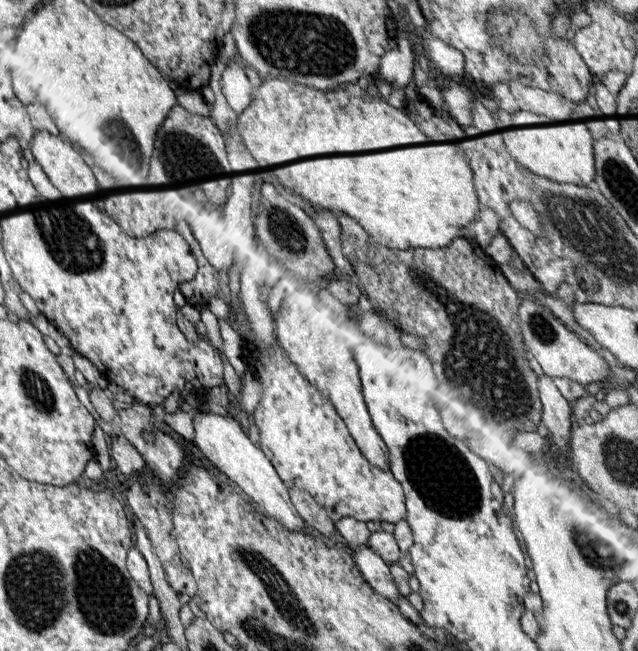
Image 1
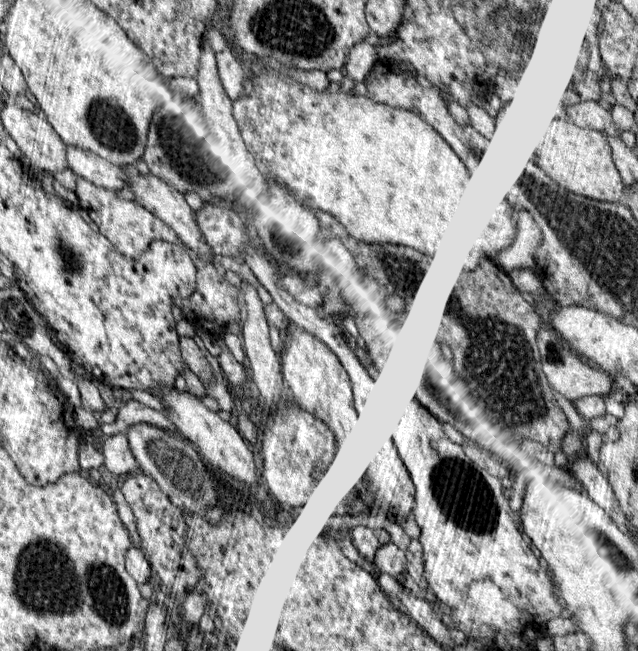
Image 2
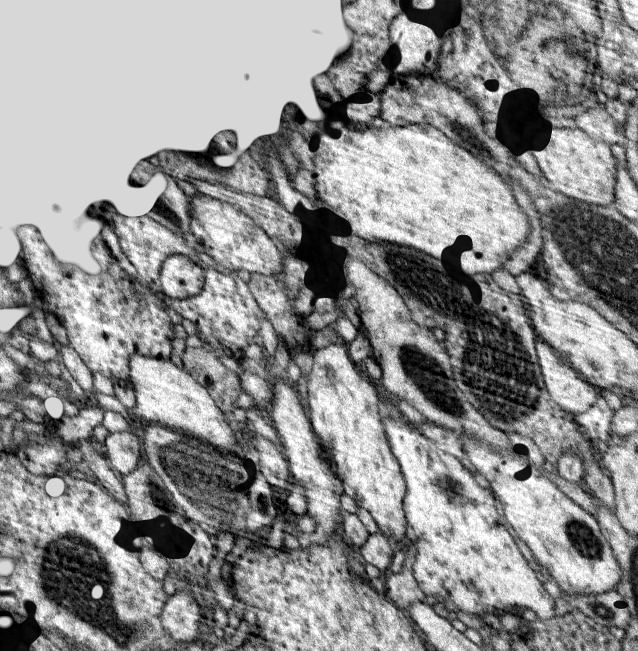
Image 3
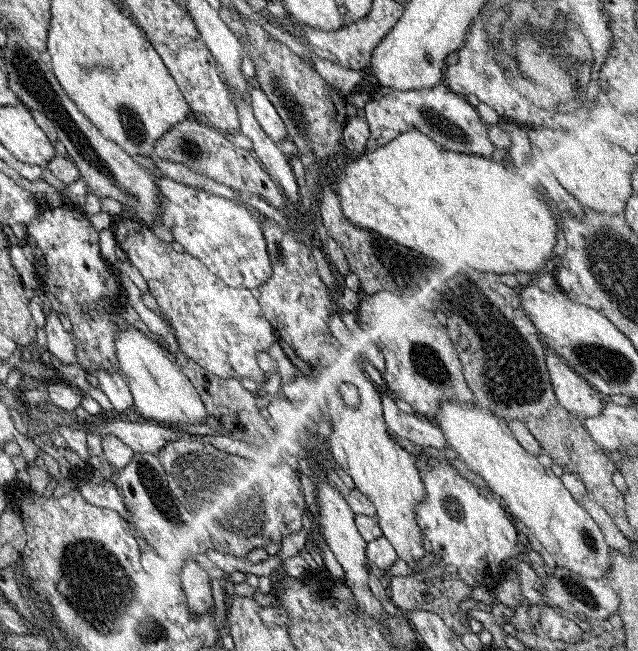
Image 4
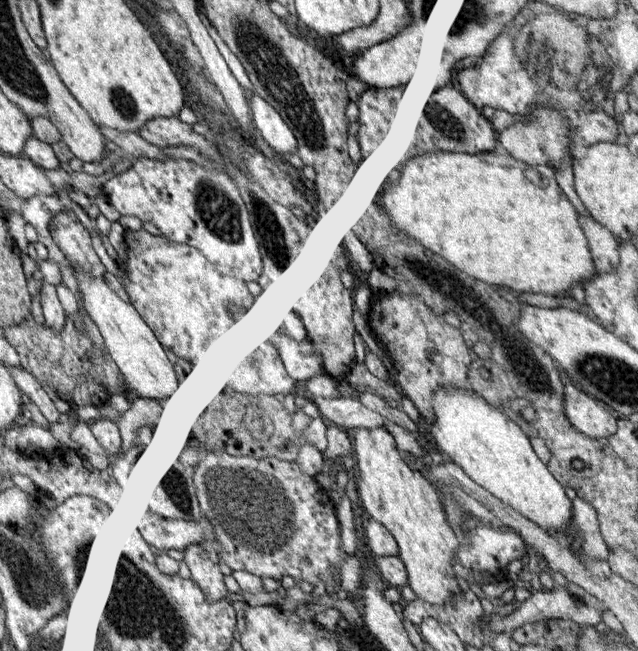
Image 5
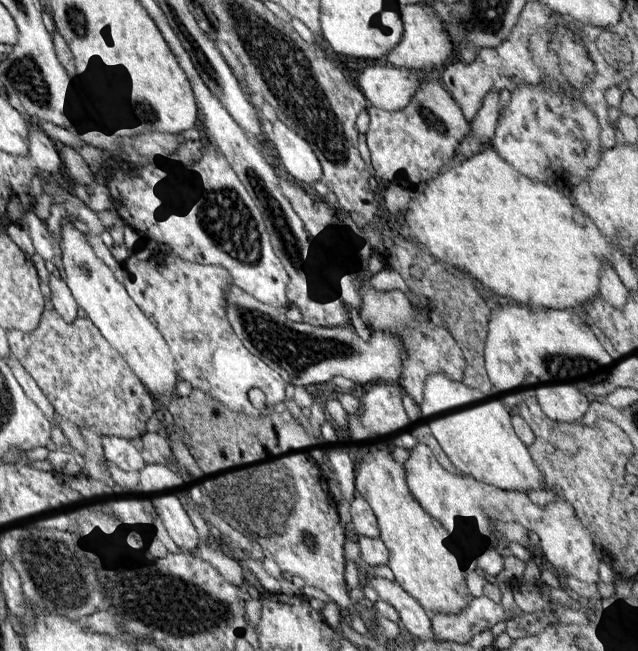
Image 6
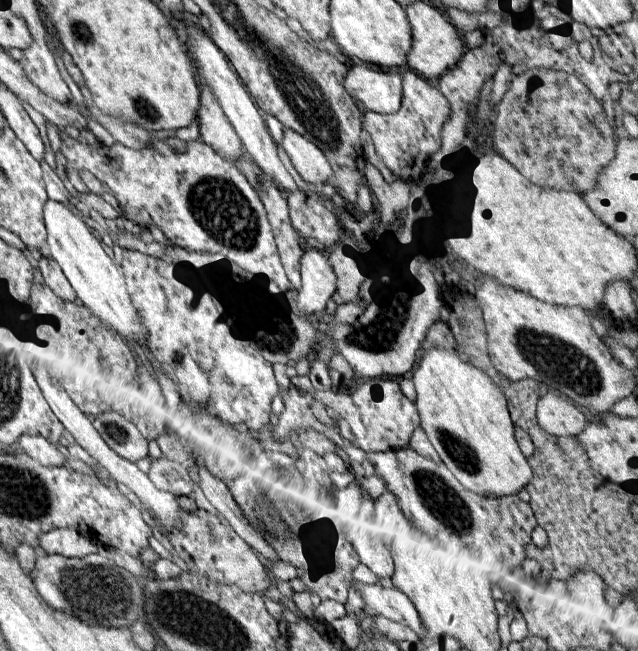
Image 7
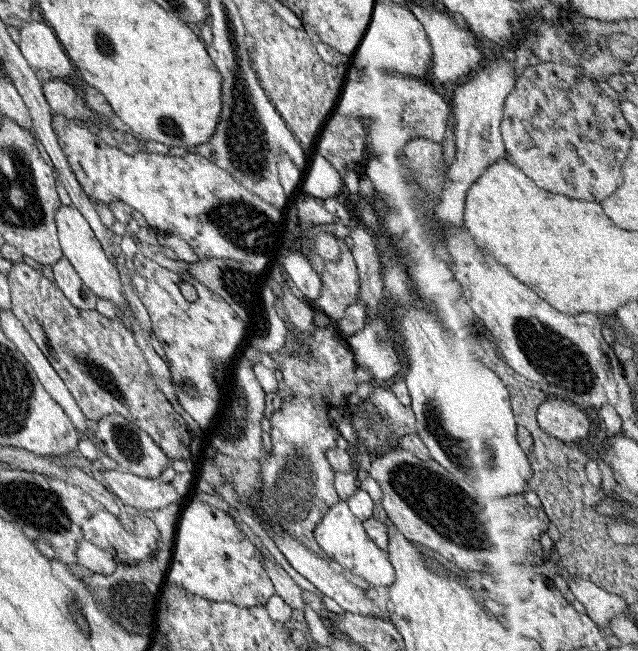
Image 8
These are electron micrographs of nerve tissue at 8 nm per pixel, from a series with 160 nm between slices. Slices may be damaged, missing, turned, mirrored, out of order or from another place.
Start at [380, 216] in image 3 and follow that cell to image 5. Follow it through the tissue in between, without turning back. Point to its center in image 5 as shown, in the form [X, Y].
[508, 223]

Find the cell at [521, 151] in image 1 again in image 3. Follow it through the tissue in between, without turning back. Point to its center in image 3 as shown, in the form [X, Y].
[583, 169]

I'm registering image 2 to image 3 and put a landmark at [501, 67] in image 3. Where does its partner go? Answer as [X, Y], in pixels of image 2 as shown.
[474, 51]

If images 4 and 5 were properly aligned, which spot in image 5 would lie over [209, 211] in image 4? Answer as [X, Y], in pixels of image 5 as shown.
[201, 200]

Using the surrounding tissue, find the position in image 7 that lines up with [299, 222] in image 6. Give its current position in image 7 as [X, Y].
[292, 213]

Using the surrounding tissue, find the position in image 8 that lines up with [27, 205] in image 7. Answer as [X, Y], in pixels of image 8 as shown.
[36, 214]

